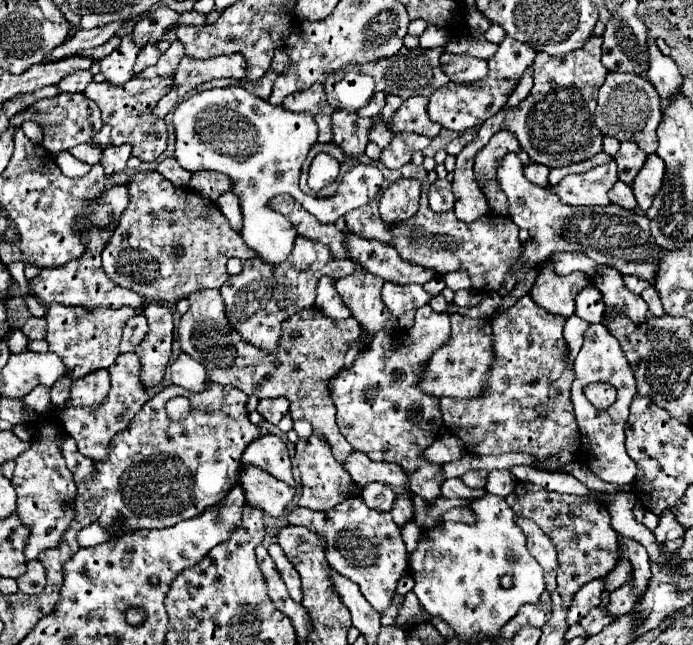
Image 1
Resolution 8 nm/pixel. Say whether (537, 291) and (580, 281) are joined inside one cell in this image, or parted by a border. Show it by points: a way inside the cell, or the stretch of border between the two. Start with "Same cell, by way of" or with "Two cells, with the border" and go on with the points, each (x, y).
Same cell, by way of (550, 284)

